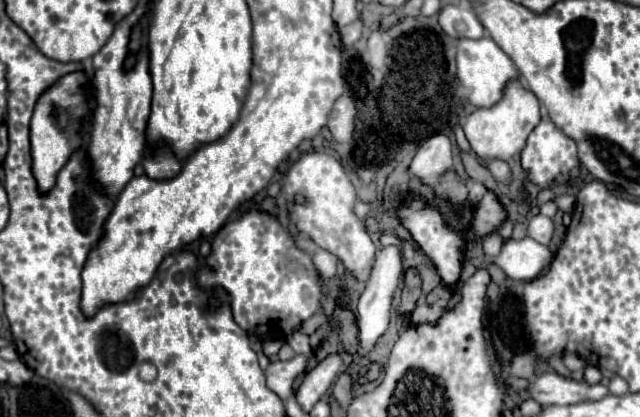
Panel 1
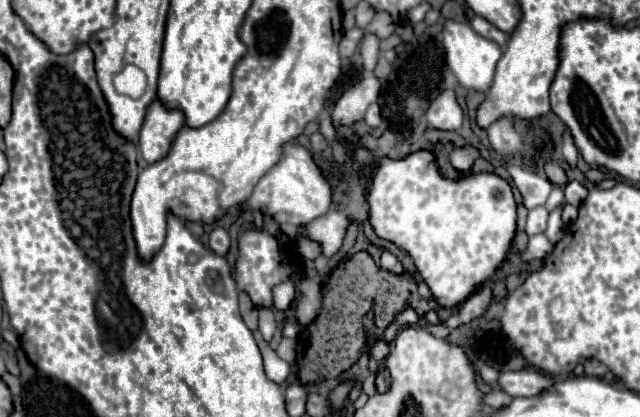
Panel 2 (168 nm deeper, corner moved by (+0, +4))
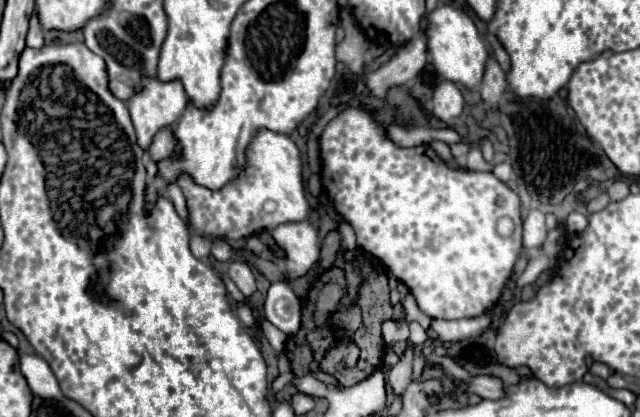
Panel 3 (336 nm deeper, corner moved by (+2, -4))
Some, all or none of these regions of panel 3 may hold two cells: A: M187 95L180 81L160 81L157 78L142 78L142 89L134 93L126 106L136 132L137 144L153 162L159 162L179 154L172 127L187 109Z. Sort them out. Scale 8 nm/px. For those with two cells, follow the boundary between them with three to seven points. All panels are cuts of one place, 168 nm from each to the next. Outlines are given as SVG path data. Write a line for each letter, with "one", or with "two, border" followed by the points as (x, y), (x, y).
A: two, border (171, 128), (163, 127), (152, 138), (147, 153)

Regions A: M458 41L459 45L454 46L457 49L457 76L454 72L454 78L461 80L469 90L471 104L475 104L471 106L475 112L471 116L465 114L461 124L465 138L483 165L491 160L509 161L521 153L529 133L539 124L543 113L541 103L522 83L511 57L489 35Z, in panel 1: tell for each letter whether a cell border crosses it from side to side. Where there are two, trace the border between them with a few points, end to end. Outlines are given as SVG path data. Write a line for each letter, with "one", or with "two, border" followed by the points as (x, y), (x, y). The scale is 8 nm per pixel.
A: two, border (519, 77), (512, 79), (504, 87), (502, 98), (496, 103), (489, 107), (473, 108)

